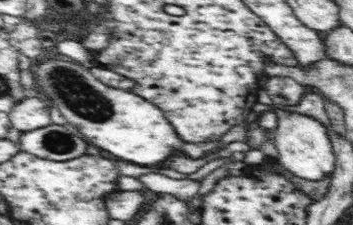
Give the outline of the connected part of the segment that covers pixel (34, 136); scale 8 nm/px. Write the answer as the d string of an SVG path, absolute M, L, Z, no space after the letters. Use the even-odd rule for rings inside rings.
M51 124L20 136L20 151L41 159L69 161L85 154L88 143L72 125Z

